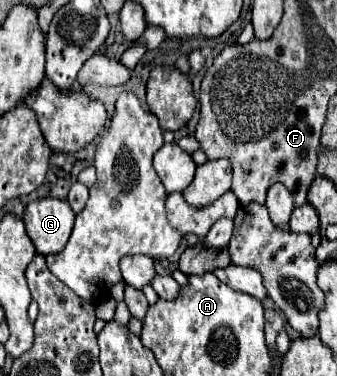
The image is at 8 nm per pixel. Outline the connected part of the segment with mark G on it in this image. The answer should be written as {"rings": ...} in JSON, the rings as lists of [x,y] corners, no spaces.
{"rings":[[[39,198],[25,206],[23,222],[37,252],[47,256],[65,248],[73,230],[75,214],[67,200]]]}

